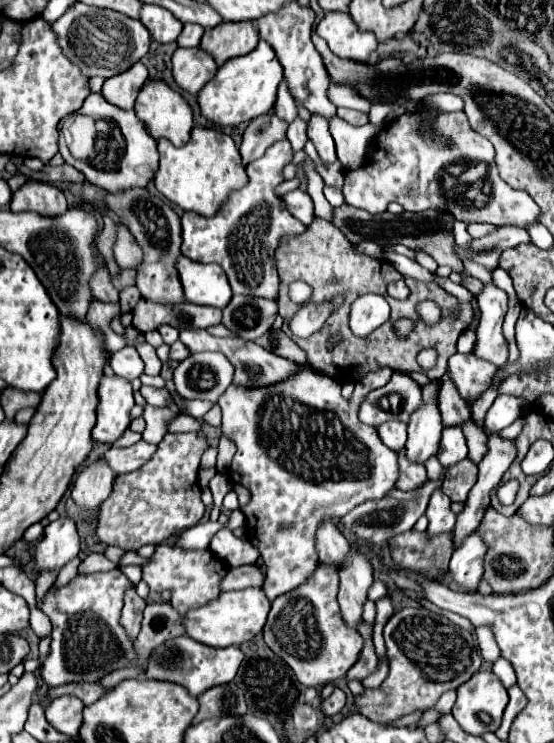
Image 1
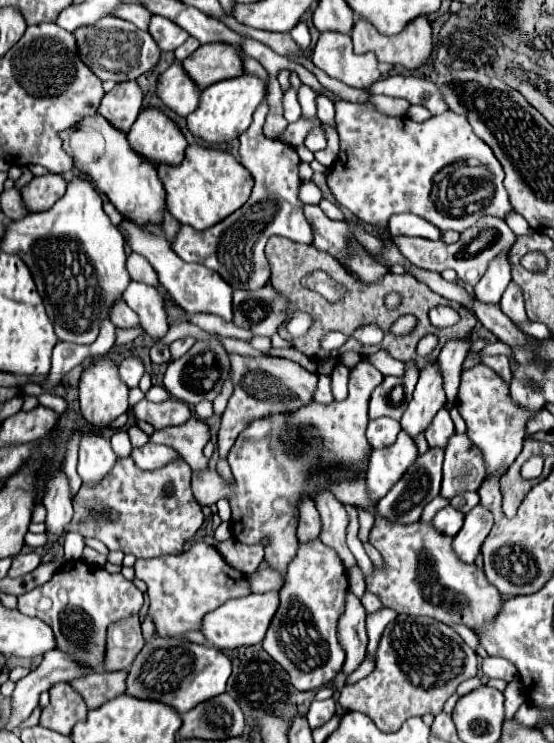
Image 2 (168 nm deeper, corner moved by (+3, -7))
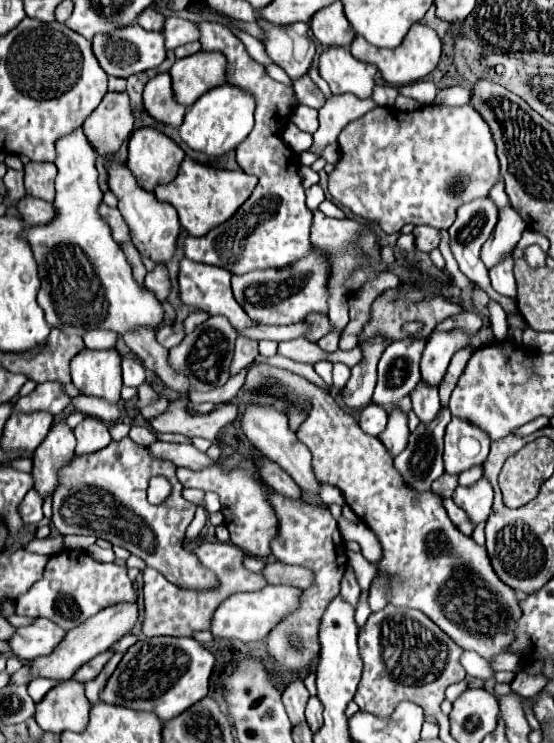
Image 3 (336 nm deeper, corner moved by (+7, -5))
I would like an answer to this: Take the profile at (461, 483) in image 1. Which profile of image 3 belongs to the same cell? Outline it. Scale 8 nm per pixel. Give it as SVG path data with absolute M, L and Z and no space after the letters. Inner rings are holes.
M452 416L444 436L444 464L448 474L460 474L466 468L482 464L490 452L490 438L472 422Z

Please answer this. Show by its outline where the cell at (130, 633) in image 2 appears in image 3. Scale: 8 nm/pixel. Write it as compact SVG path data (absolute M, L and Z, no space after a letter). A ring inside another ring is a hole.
M104 652L104 654L100 654L100 656L92 658L92 662L84 662L84 666L80 666L80 670L74 674L74 680L82 682L82 684L94 680L94 678L100 674L102 666L104 666L108 660L110 660L110 652Z

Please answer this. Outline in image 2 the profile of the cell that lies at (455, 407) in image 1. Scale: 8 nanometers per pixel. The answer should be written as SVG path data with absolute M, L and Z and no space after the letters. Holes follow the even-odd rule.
M470 338L468 340L450 340L438 358L438 368L444 380L444 392L446 392L446 408L456 406L458 398L458 386L460 386L460 374L462 364L466 360L466 354L470 350Z

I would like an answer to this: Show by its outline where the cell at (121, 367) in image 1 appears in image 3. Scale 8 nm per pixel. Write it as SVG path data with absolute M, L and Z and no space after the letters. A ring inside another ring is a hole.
M136 356L122 358L122 378L124 378L124 386L132 386L132 388L138 388L146 380L144 366Z

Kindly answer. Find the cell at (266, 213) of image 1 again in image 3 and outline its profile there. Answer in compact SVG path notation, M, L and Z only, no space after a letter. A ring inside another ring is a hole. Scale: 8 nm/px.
M198 22L202 50L222 52L226 56L226 80L248 92L256 100L256 124L244 142L236 148L236 162L246 174L258 176L258 186L240 210L206 236L188 236L184 242L186 258L202 264L226 268L232 274L246 274L258 268L288 266L310 252L312 212L304 202L304 188L298 178L300 156L292 152L280 138L280 130L288 124L294 110L294 90L266 76L262 64L248 58L244 44L220 22Z

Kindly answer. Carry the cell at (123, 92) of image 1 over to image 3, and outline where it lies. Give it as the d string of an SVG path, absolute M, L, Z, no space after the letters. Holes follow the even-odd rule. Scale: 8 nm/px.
M108 92L82 124L84 134L98 156L116 154L130 136L132 126L134 116L126 92Z

